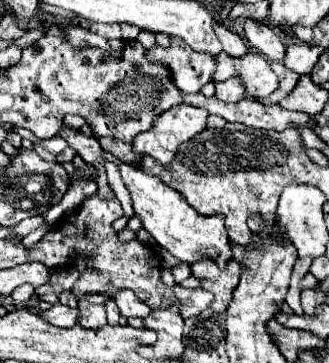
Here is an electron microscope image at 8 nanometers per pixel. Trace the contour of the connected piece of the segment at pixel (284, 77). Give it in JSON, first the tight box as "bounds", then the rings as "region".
{"bounds":[254,63,300,103],"region":[[[270,63],[270,67],[272,67],[272,71],[278,75],[278,89],[272,93],[272,95],[268,95],[268,99],[260,99],[260,97],[254,97],[256,101],[260,101],[260,103],[278,103],[280,99],[284,99],[294,87],[296,87],[296,83],[298,83],[298,79],[300,79],[300,75],[296,75],[294,71],[290,71],[290,69],[286,69],[282,63]]]}

